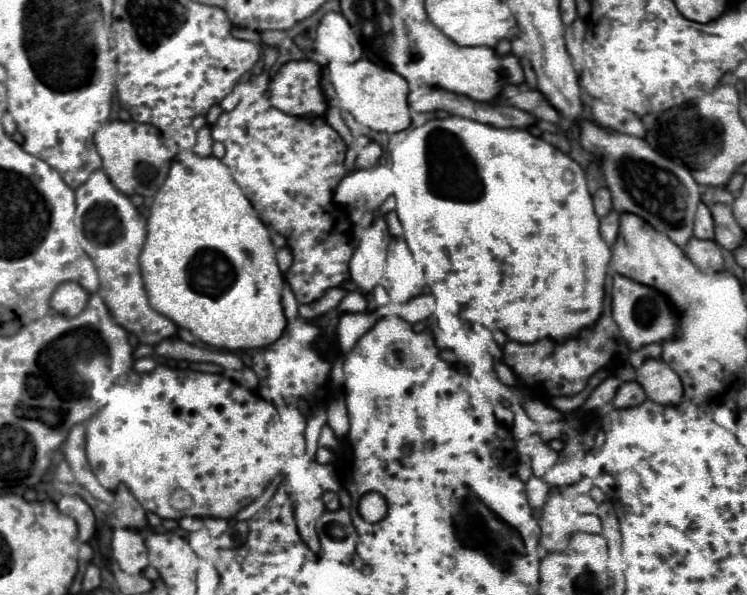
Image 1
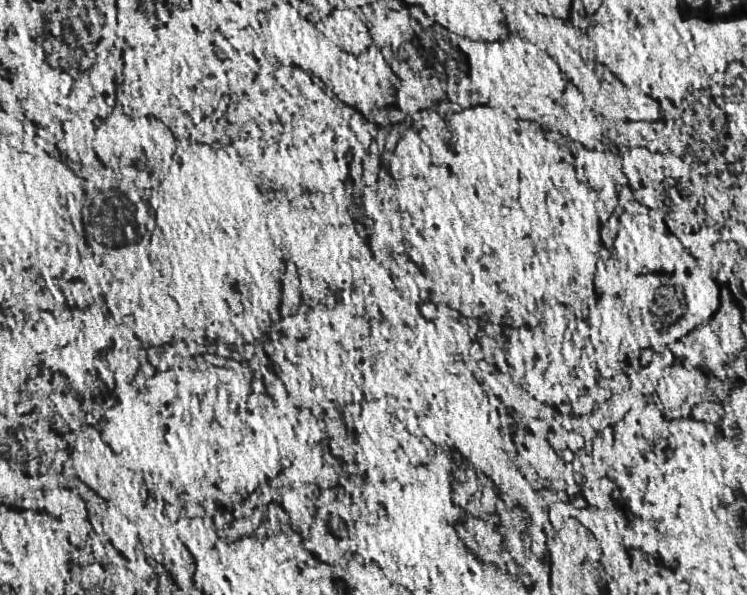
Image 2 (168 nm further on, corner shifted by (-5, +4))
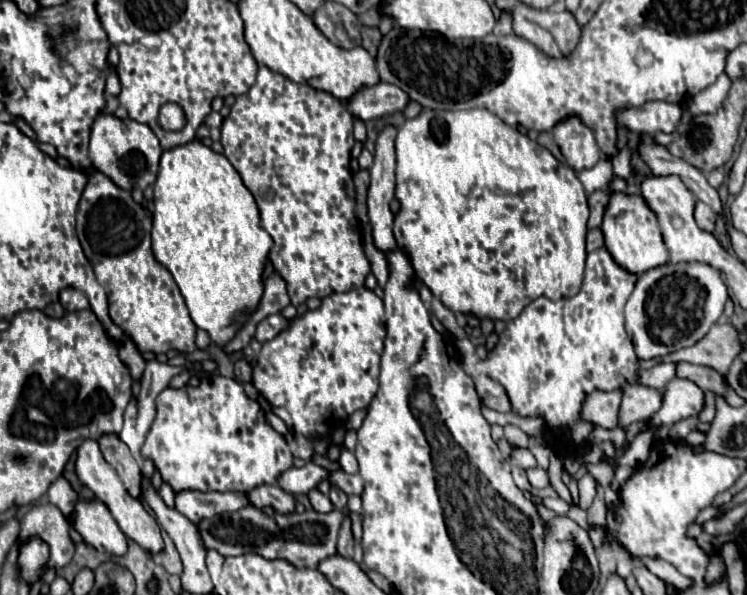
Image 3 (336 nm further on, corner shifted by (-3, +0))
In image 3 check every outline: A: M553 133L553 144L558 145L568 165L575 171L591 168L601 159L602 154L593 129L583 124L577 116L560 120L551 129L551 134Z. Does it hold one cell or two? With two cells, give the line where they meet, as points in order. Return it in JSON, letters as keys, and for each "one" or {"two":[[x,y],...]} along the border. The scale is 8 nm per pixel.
{"A":"one"}

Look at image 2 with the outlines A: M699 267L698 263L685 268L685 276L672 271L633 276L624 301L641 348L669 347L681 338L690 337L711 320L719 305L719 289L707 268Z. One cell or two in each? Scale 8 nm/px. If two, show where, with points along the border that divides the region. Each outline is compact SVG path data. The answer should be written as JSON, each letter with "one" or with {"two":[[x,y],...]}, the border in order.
{"A":"one"}

